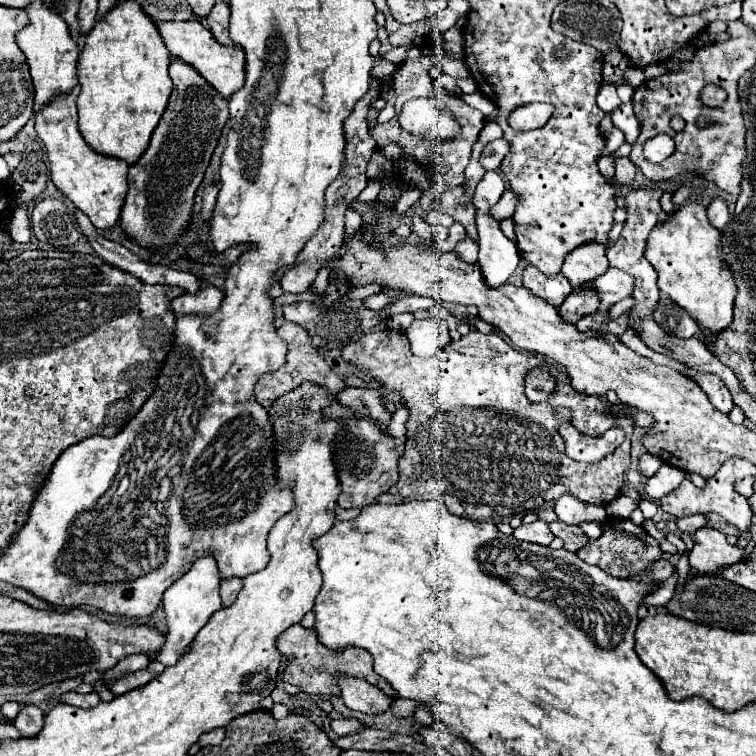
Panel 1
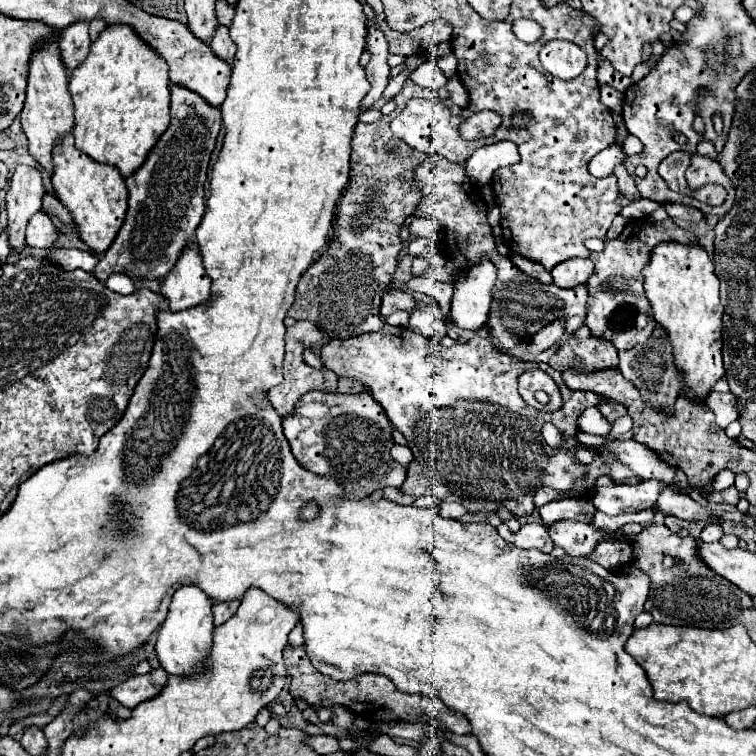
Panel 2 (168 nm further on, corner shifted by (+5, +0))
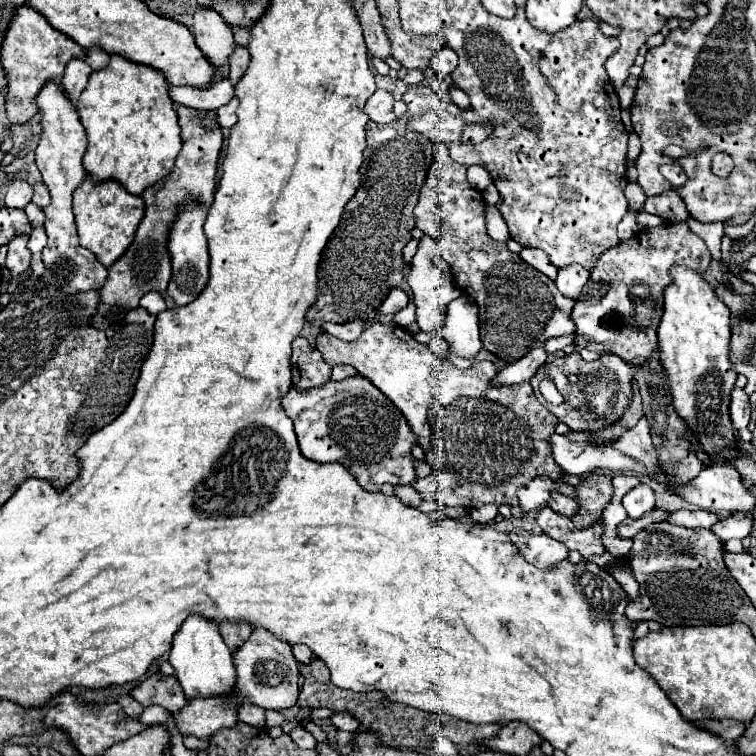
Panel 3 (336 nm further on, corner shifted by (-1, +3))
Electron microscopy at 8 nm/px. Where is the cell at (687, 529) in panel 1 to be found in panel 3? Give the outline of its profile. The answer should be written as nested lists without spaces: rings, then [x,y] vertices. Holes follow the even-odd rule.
[[[734,513],[726,519],[720,519],[716,525],[712,525],[712,531],[722,539],[744,539],[748,537],[752,527],[752,515],[750,513]]]

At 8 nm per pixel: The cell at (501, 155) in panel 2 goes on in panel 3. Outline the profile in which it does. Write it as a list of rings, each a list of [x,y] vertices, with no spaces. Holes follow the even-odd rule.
[[[472,165],[472,167],[468,167],[468,181],[472,181],[472,185],[476,185],[476,189],[484,191],[492,183],[492,177],[486,167]]]

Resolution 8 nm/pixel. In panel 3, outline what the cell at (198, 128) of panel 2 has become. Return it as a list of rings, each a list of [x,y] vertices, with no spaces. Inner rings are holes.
[[[176,105],[178,123],[182,127],[182,151],[176,157],[174,169],[170,175],[160,179],[156,185],[150,185],[142,191],[144,199],[144,217],[136,229],[134,241],[126,249],[126,253],[108,267],[108,277],[100,289],[100,317],[94,317],[96,325],[108,325],[108,309],[134,309],[138,307],[140,299],[148,291],[164,291],[168,287],[172,275],[172,259],[168,253],[168,233],[172,223],[176,221],[182,205],[190,199],[200,201],[200,205],[210,207],[214,199],[216,187],[216,163],[222,147],[222,131],[220,127],[206,129],[206,119],[216,119],[216,111],[200,111],[186,105]]]

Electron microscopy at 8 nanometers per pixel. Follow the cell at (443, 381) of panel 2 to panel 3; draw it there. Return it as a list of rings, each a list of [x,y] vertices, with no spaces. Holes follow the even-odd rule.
[[[374,323],[356,341],[340,341],[328,333],[320,333],[316,337],[318,351],[324,361],[330,365],[352,365],[356,371],[366,377],[372,385],[376,385],[406,417],[408,425],[416,433],[416,443],[424,449],[426,461],[432,467],[428,477],[416,479],[414,489],[422,495],[422,499],[436,499],[440,505],[462,505],[482,507],[484,503],[508,503],[512,505],[512,517],[520,519],[522,513],[516,491],[530,483],[536,477],[550,477],[562,483],[566,475],[552,457],[550,435],[558,425],[558,417],[550,413],[544,405],[540,405],[532,393],[530,383],[520,385],[494,385],[500,367],[488,359],[474,361],[472,367],[460,369],[452,365],[448,359],[440,359],[428,345],[418,343],[410,331],[396,323]]]

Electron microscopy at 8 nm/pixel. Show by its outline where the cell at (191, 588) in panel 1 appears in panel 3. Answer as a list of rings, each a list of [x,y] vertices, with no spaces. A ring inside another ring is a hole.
[[[192,613],[176,631],[168,661],[174,667],[176,679],[180,681],[188,699],[226,695],[234,687],[236,671],[232,663],[232,653],[224,643],[218,625],[200,613]]]

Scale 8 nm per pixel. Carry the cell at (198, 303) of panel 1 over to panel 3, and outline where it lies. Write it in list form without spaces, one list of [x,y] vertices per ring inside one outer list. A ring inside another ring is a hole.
[[[186,203],[180,211],[180,217],[170,229],[170,241],[168,241],[168,251],[172,257],[172,279],[168,285],[168,295],[176,301],[176,305],[188,305],[192,303],[208,285],[210,271],[208,271],[208,245],[206,245],[206,235],[202,231],[202,225],[206,221],[206,209],[198,203]]]

